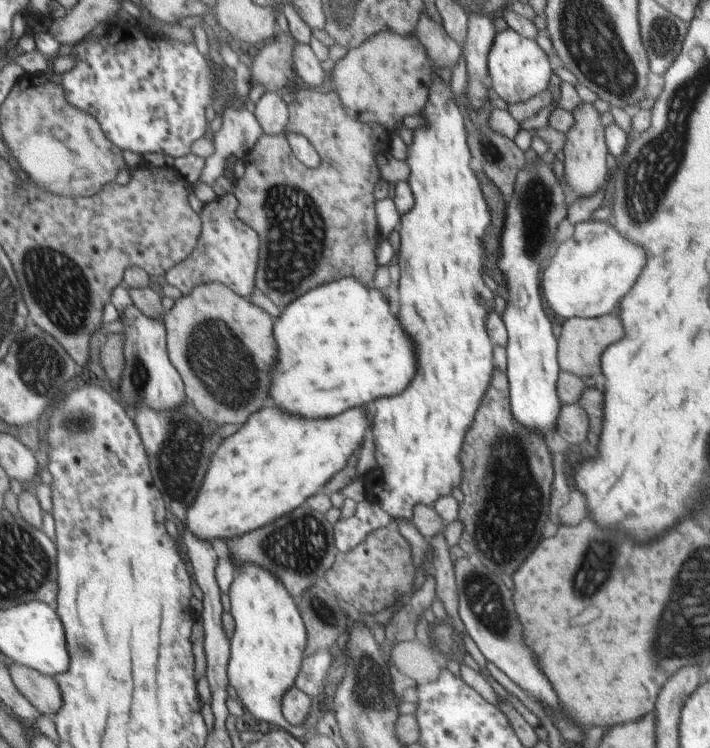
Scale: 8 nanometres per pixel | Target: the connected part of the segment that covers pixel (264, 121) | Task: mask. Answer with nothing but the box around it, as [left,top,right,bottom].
[253,92,288,134]

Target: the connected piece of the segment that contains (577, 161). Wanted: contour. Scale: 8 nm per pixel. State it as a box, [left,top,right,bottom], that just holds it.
[562,102,607,198]

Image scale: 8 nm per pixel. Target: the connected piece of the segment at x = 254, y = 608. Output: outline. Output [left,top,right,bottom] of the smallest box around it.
[226,562,307,731]

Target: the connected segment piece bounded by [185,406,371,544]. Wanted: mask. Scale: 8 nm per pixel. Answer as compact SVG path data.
M267 406L261 412L255 412L249 424L240 426L216 446L193 502L185 506L185 524L189 528L189 534L209 544L215 540L224 541L247 534L249 530L259 528L265 522L271 522L277 516L301 506L347 464L347 458L351 454L357 452L370 423L371 418L361 407L344 410L333 418L317 420L305 420L287 414L277 406Z

